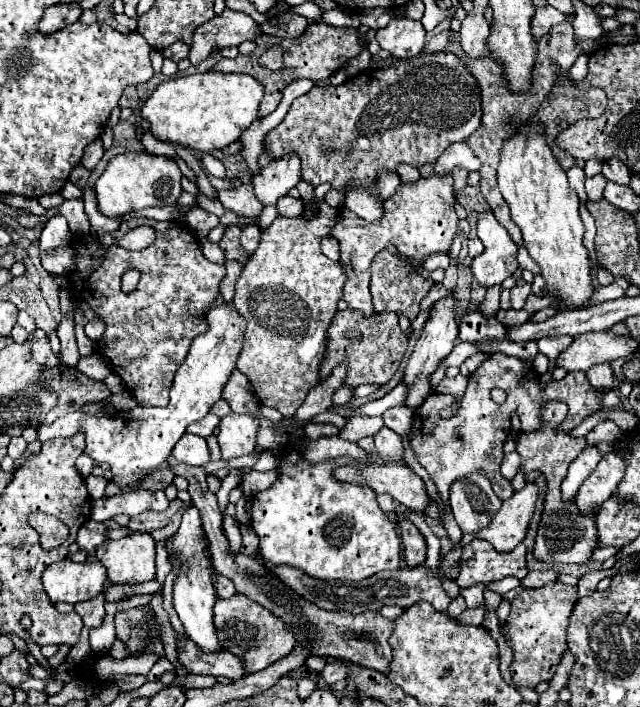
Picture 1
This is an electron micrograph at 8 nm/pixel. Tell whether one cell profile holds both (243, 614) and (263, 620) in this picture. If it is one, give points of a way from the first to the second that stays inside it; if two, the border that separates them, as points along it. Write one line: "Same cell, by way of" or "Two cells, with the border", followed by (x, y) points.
Same cell, by way of (252, 619)

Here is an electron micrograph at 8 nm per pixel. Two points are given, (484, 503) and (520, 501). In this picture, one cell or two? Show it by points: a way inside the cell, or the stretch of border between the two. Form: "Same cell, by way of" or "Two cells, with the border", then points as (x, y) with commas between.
Two cells, with the border (464, 535), (477, 534), (478, 531), (489, 526), (493, 521), (494, 515), (502, 508), (504, 501)

